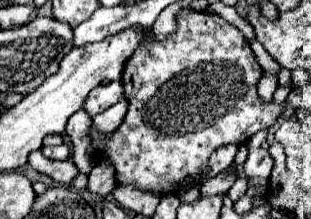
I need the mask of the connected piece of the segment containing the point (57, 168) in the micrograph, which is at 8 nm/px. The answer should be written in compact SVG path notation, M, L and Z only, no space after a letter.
M39 150L29 154L29 166L35 168L37 172L41 172L41 174L53 178L59 184L69 184L75 178L75 174L79 172L77 166L73 164L73 160L65 160L65 162L49 160Z

